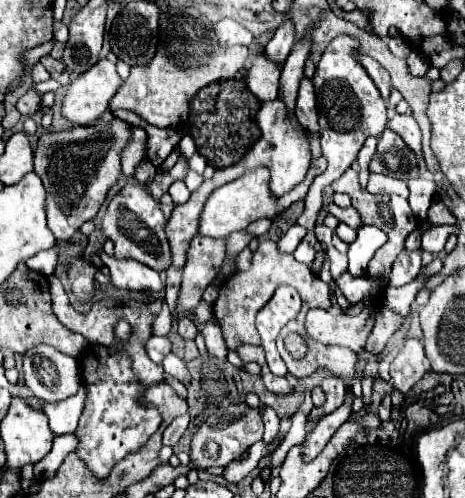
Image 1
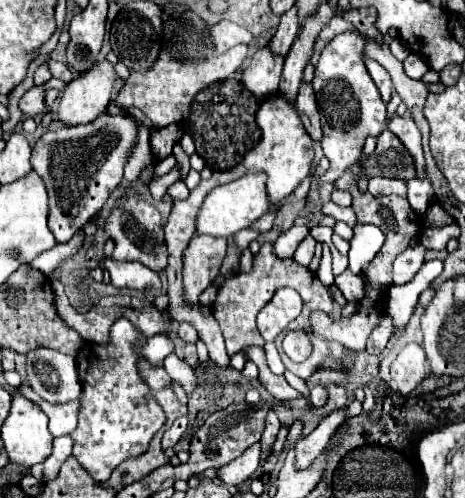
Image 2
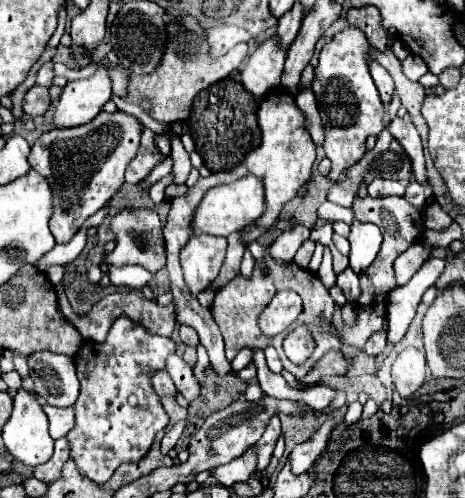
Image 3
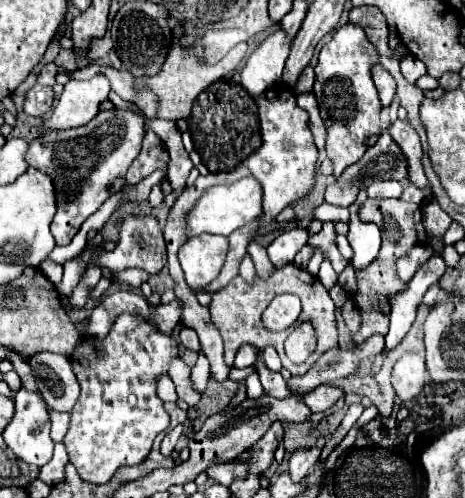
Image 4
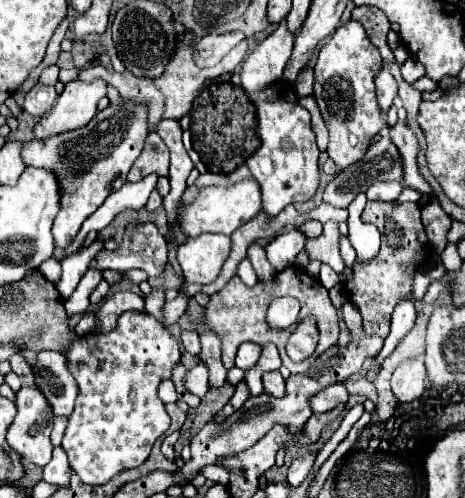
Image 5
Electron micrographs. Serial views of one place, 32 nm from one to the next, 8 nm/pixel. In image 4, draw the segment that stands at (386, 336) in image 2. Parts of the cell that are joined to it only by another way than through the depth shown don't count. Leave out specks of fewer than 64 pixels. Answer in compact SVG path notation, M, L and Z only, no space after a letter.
M380 334L370 336L362 346L354 346L352 350L332 348L314 362L314 366L308 370L308 374L294 376L288 386L294 394L306 394L306 392L314 390L316 386L328 384L334 378L344 378L344 376L352 374L358 368L358 362L362 358L376 356L382 350L384 350L384 336L380 336Z

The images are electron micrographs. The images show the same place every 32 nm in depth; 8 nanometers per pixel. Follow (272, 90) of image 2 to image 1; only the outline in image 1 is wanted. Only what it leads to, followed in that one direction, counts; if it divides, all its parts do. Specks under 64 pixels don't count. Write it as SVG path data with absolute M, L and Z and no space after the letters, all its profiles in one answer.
M258 54L252 62L252 68L248 70L246 82L252 94L256 94L262 102L272 102L278 98L278 78L280 68L264 58L264 54Z

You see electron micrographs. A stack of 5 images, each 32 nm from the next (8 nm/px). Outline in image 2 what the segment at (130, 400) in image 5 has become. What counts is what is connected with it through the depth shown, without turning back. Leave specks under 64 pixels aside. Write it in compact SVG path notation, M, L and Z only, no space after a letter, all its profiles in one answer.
M120 318L112 326L108 344L86 342L76 356L84 394L80 400L82 406L78 414L78 426L70 434L74 438L72 454L98 482L108 480L112 470L126 458L142 454L166 420L162 408L152 400L150 388L144 384L137 371L132 344L138 346L142 356L156 366L162 366L162 360L174 350L174 344L168 336L142 338L127 318Z

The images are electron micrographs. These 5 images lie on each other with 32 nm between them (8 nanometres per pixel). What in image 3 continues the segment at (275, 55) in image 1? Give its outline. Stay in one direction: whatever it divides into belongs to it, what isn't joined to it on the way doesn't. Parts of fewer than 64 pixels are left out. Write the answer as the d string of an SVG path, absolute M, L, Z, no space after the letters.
M296 2L296 4L292 6L292 10L288 10L288 12L280 18L280 24L278 24L276 36L278 36L278 46L280 46L282 50L288 50L288 48L290 48L292 40L296 38L296 34L298 34L298 30L300 30L300 24L302 24L302 6L300 6L300 2Z

